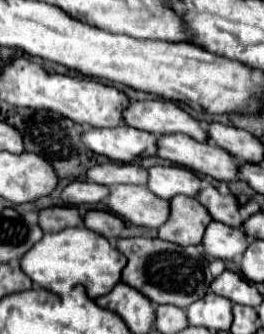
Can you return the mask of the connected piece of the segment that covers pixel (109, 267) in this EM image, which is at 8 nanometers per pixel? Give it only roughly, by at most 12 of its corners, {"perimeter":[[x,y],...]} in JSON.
{"perimeter":[[83,226],[45,234],[19,260],[67,298],[111,292],[127,258]]}

